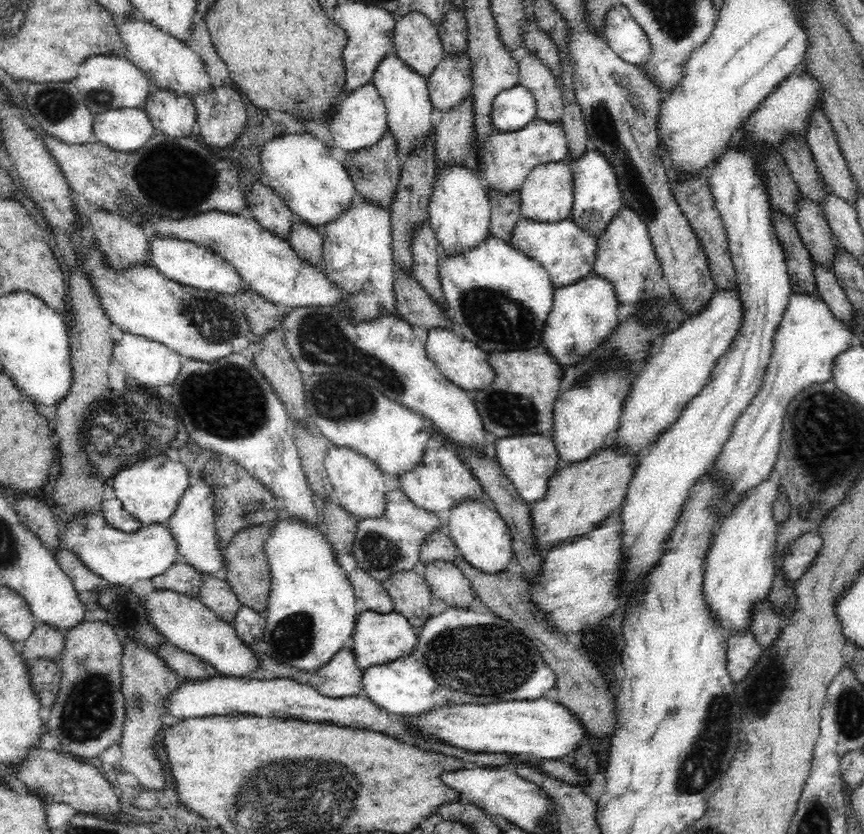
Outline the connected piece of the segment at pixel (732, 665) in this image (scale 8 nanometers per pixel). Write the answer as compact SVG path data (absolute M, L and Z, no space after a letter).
M750 632L730 633L727 638L727 669L734 683L751 673L754 663L761 657L761 646Z

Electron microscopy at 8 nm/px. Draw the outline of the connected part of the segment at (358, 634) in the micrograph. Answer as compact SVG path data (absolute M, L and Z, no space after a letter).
M364 611L357 616L352 640L352 651L359 667L364 670L378 664L388 664L395 660L406 658L413 653L421 627L414 627L403 614L392 611L388 614L380 614L374 611Z

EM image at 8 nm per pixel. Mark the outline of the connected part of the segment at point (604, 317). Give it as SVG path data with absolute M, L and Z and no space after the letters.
M591 275L572 285L558 288L542 330L542 347L558 364L571 366L572 360L586 358L588 353L600 347L613 334L620 322L618 318L622 310L612 284L604 278Z

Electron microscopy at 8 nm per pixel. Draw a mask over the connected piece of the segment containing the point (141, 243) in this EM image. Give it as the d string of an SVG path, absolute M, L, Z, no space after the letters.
M101 209L89 218L91 236L107 255L107 264L114 271L126 271L137 263L149 263L148 235L132 218Z

